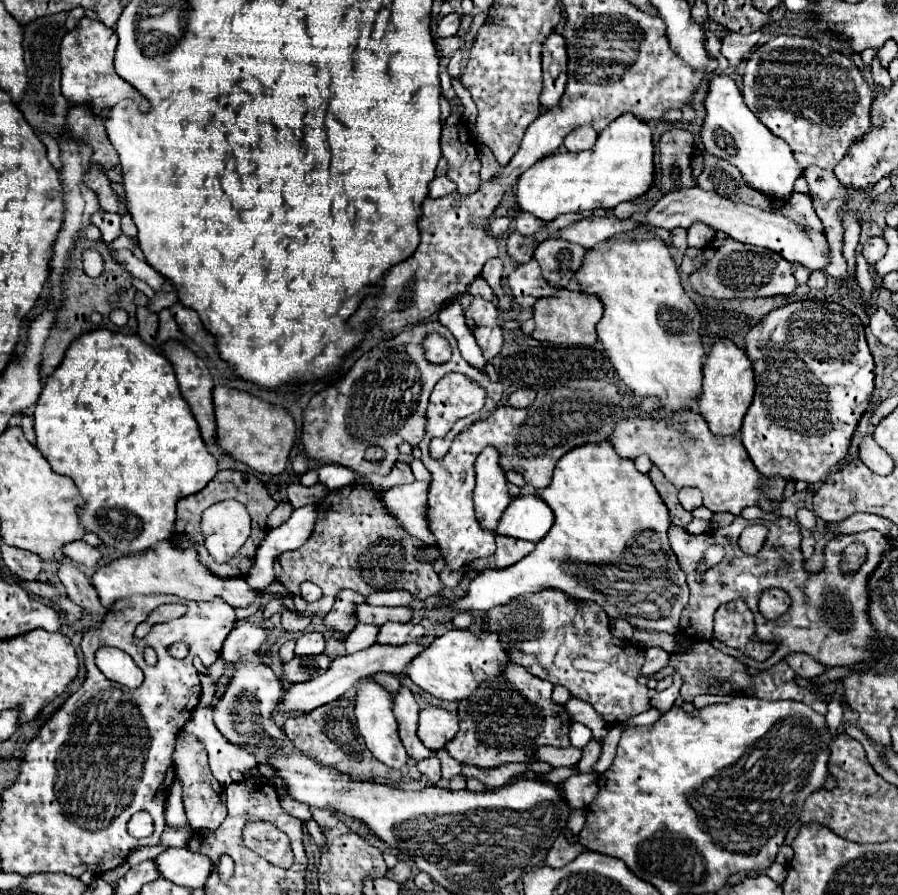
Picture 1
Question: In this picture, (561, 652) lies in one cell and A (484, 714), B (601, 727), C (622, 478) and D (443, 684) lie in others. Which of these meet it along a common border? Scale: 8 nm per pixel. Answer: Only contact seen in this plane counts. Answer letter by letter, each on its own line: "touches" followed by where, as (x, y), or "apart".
A: touches (532, 673)
B: touches (593, 709)
C: touches (561, 591)
D: touches (500, 643)

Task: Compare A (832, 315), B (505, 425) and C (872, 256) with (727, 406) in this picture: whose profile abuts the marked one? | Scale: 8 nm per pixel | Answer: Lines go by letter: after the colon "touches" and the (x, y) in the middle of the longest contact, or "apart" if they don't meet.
A: touches (754, 384)
B: touches (708, 427)
C: apart

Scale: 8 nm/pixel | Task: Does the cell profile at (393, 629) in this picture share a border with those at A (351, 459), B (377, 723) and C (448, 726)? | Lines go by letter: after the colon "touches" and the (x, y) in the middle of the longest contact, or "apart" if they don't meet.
A: apart
B: apart
C: apart

